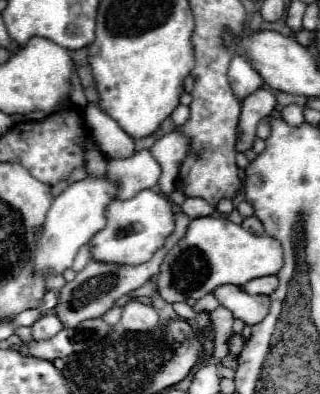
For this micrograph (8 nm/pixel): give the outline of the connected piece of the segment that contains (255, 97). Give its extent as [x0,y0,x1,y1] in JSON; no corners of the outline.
[237,87,277,153]

